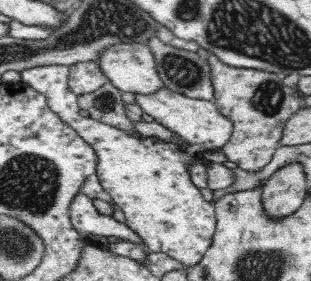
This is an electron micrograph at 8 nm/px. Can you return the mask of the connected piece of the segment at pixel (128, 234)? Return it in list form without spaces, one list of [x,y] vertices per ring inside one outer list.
[[[82,192],[70,204],[70,221],[73,228],[83,237],[105,236],[125,238],[131,243],[143,242],[125,223],[117,221],[109,214],[102,214],[93,205],[93,199]]]

